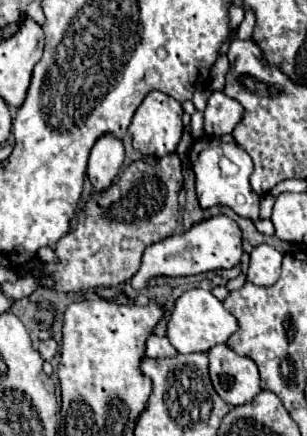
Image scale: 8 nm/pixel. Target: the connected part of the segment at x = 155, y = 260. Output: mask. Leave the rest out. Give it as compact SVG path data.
M213 216L209 220L193 224L189 230L169 236L161 242L155 242L143 253L142 263L137 274L131 278L131 288L141 292L151 278L157 276L190 276L209 272L209 270L225 270L239 264L243 254L241 248L241 230L227 216Z

